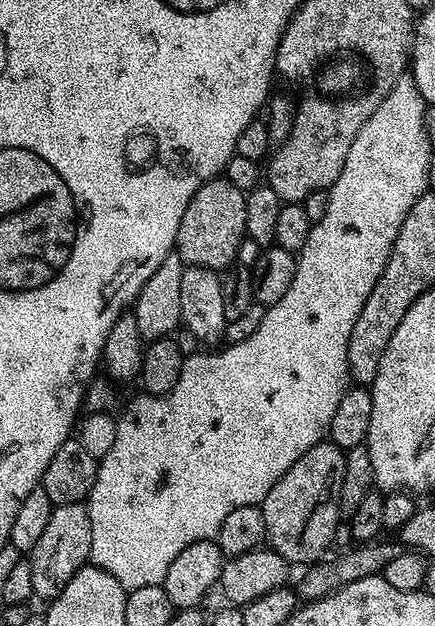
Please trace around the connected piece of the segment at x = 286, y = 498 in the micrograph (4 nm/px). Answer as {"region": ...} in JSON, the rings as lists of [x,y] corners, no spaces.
{"region":[[[326,440],[319,443],[307,456],[303,456],[290,468],[287,473],[280,478],[267,492],[267,496],[261,501],[261,511],[265,521],[265,536],[268,545],[279,556],[283,556],[286,562],[296,564],[296,562],[305,562],[304,564],[317,564],[322,561],[321,558],[334,545],[333,537],[338,523],[342,521],[341,513],[341,493],[343,492],[343,472],[345,471],[346,451],[342,450],[336,443]]]}

